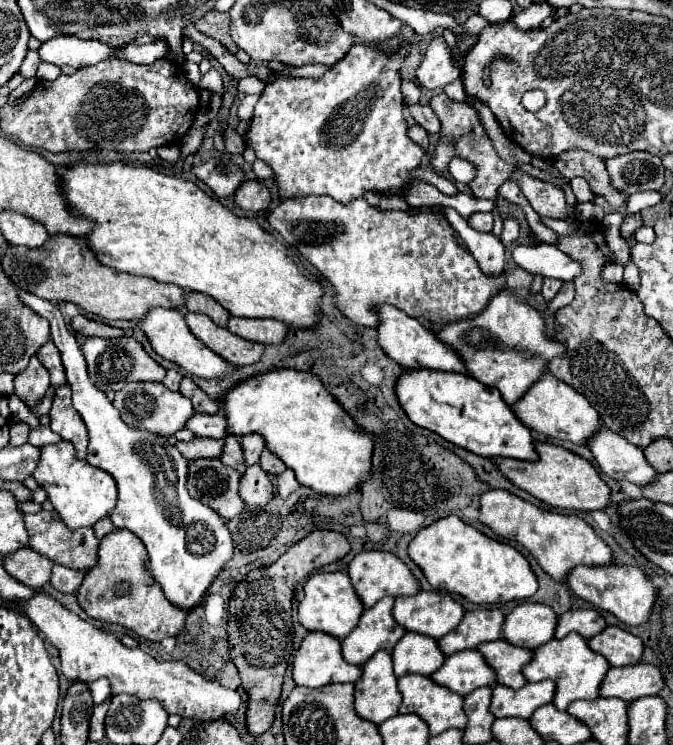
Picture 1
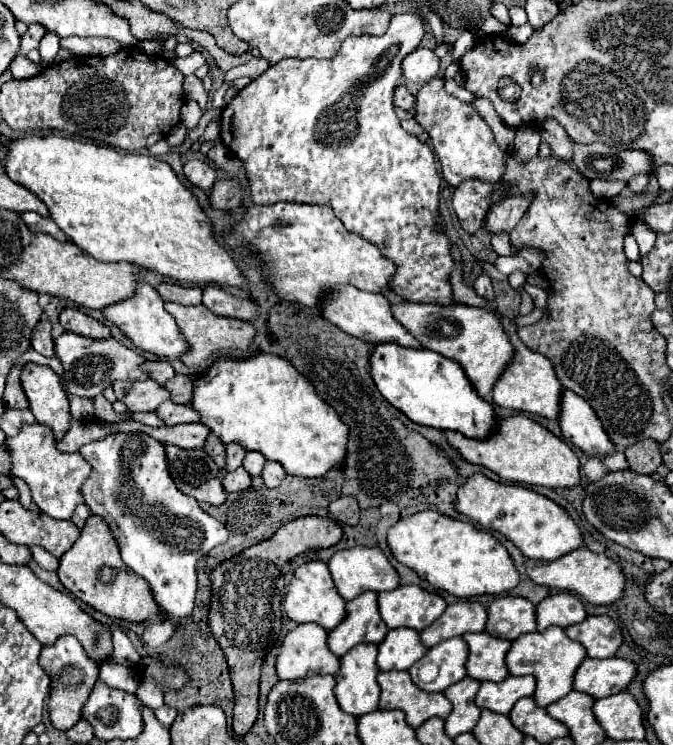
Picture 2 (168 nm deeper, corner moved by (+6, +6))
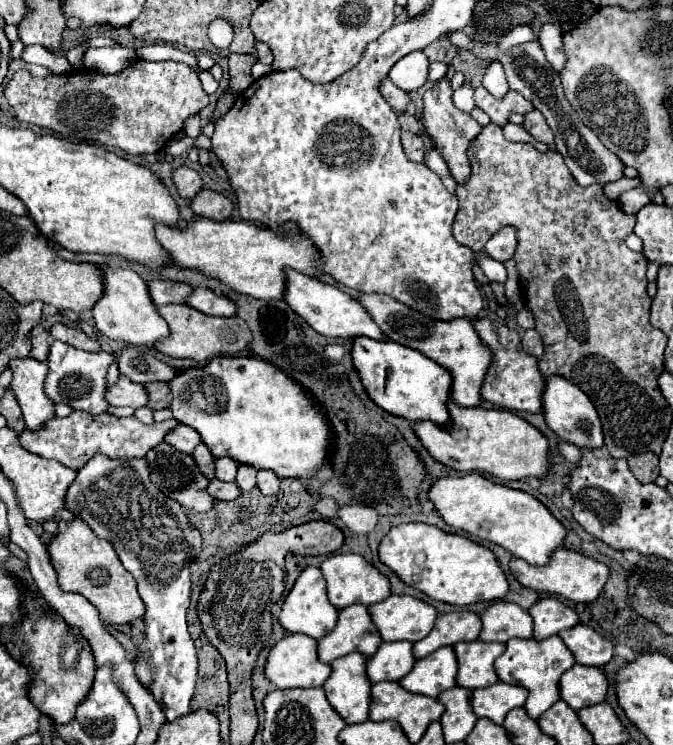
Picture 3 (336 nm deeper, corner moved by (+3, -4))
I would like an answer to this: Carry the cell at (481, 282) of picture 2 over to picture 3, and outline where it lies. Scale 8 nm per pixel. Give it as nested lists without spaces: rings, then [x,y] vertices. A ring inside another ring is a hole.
[[[480,318],[474,322],[474,328],[480,336],[480,342],[490,348],[492,362],[486,372],[482,384],[482,398],[506,408],[506,410],[526,410],[526,412],[542,412],[542,390],[544,390],[544,376],[538,370],[538,360],[526,354],[520,346],[520,336],[516,330],[492,320]]]

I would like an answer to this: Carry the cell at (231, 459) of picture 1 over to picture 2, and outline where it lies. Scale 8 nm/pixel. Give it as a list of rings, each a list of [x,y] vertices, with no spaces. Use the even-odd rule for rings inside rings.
[[[209,434],[209,438],[207,438],[207,442],[205,442],[205,452],[213,458],[213,462],[219,466],[219,468],[225,468],[225,458],[227,458],[227,454],[225,454],[225,446],[221,444],[221,440],[217,438],[217,436],[213,436],[213,434]]]

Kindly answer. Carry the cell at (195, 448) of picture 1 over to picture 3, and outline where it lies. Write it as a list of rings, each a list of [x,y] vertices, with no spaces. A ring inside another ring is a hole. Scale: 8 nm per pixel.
[[[178,424],[176,430],[172,430],[172,432],[168,432],[168,434],[164,436],[164,440],[166,440],[170,446],[174,446],[176,450],[186,452],[186,454],[192,454],[194,448],[196,448],[196,444],[200,442],[200,434],[196,434],[196,430],[188,428],[188,426],[184,426],[184,424]]]

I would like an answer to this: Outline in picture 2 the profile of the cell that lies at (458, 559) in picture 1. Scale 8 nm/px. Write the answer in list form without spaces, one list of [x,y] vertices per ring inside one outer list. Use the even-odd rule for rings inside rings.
[[[423,510],[405,520],[399,520],[387,534],[393,556],[427,580],[433,588],[447,590],[459,598],[479,594],[509,592],[519,584],[519,572],[507,548],[489,532],[477,530],[469,522],[461,522],[439,514],[437,510]]]

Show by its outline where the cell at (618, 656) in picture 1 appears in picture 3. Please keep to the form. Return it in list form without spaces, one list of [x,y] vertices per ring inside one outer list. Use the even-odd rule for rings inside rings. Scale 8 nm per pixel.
[[[576,624],[568,630],[558,632],[558,636],[564,640],[564,644],[570,648],[578,664],[584,666],[604,666],[612,660],[614,646],[608,638],[594,632],[590,626]]]

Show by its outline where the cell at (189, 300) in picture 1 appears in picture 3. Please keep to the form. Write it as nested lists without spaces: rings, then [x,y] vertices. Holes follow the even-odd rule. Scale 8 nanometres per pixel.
[[[150,280],[148,282],[148,290],[150,290],[152,302],[156,306],[162,306],[162,304],[184,304],[192,288],[186,282]]]

